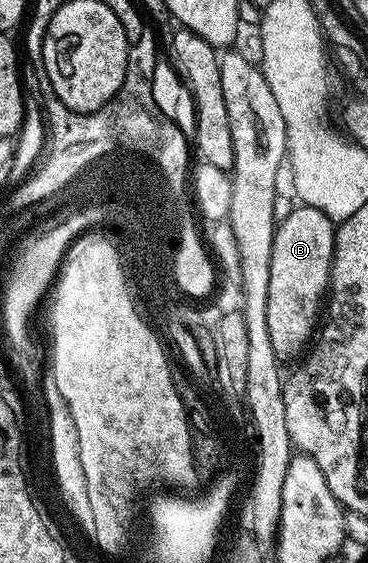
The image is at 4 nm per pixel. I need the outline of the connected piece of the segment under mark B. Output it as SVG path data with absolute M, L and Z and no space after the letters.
M299 204L296 207L284 218L282 215L275 227L269 260L269 288L265 295L269 340L279 360L297 358L312 341L317 330L315 317L321 314L321 303L329 284L331 256L335 250L337 226L333 219L312 206Z

